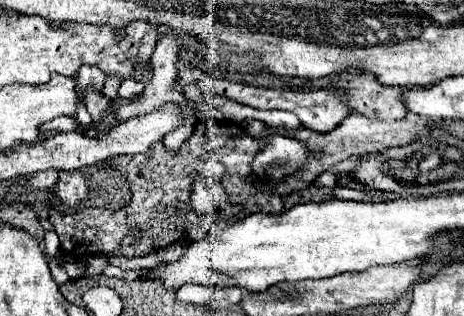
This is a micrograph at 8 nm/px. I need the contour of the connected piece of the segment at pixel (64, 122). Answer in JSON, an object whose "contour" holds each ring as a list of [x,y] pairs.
{"contour":[[[55,117],[53,121],[47,121],[47,123],[39,125],[39,133],[41,135],[49,133],[49,131],[57,131],[59,133],[59,131],[73,131],[73,129],[77,129],[73,117]]]}

